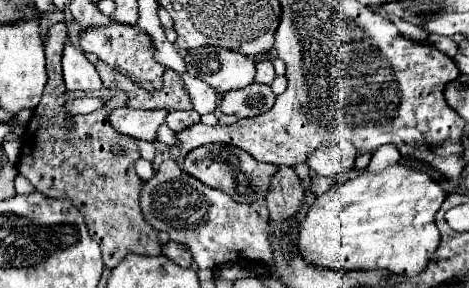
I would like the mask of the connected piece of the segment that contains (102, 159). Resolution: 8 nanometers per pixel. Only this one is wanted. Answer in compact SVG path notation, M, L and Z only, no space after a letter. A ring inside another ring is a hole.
M67 22L51 26L45 38L49 80L43 90L43 98L25 128L23 152L17 162L17 170L37 188L37 192L51 198L67 198L81 210L89 226L89 234L101 244L101 254L107 268L117 266L127 254L159 256L161 246L157 242L157 232L145 222L139 210L141 180L133 168L133 162L139 158L139 150L133 138L115 132L107 122L107 114L115 106L103 104L99 110L85 116L67 116L61 108L67 98L89 96L85 92L71 92L63 84L61 54L65 42ZM115 146L123 148L121 156L111 150Z

